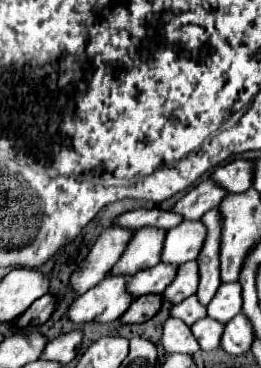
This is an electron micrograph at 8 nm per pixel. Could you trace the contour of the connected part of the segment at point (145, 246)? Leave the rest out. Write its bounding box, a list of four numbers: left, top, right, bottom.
[110,228,164,276]

